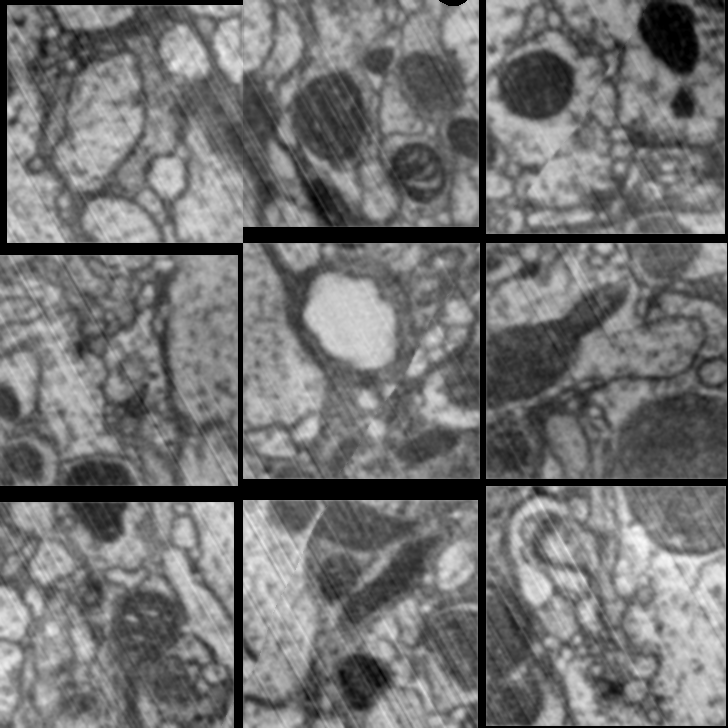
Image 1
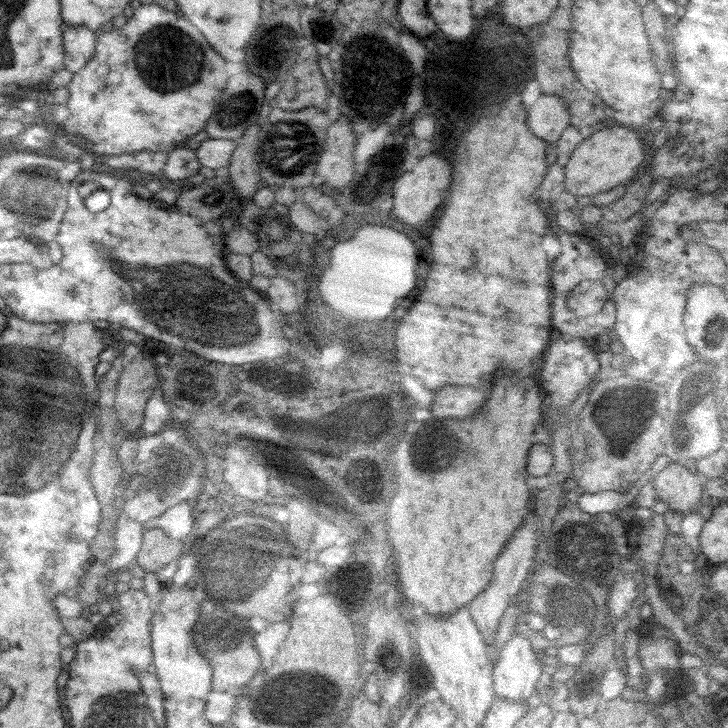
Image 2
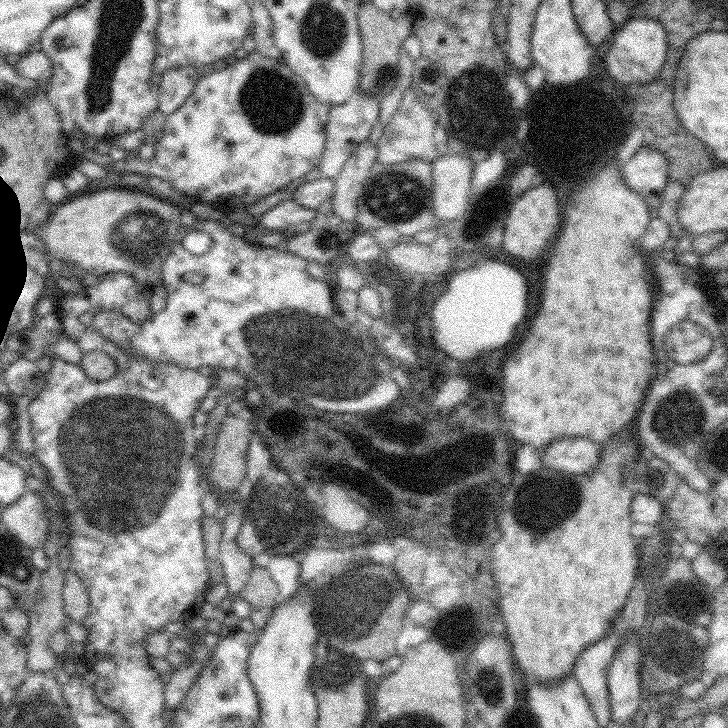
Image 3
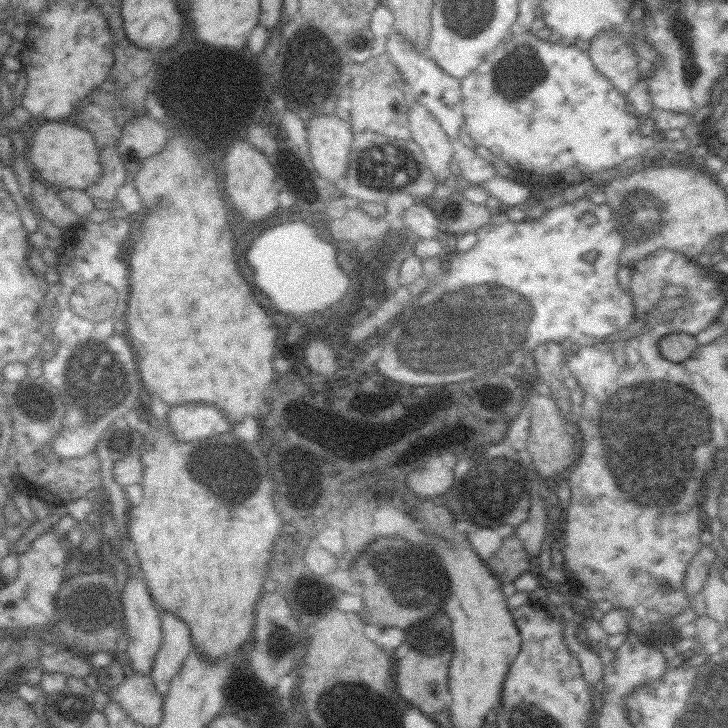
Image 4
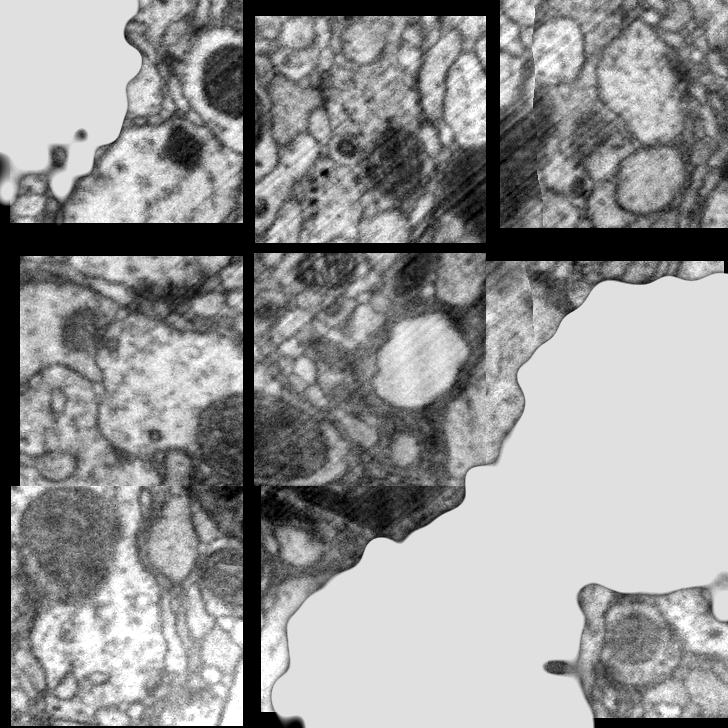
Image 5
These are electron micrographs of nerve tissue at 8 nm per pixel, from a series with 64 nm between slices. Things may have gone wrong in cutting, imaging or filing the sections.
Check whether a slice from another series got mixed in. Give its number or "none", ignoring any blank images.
none

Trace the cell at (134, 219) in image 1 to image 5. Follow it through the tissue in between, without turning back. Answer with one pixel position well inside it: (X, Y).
(648, 180)

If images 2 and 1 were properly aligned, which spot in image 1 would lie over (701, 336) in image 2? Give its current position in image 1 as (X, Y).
(19, 415)

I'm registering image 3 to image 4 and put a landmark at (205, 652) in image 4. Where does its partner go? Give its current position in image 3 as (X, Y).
(561, 689)

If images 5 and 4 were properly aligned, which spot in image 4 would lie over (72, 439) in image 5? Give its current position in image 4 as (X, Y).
(654, 321)

